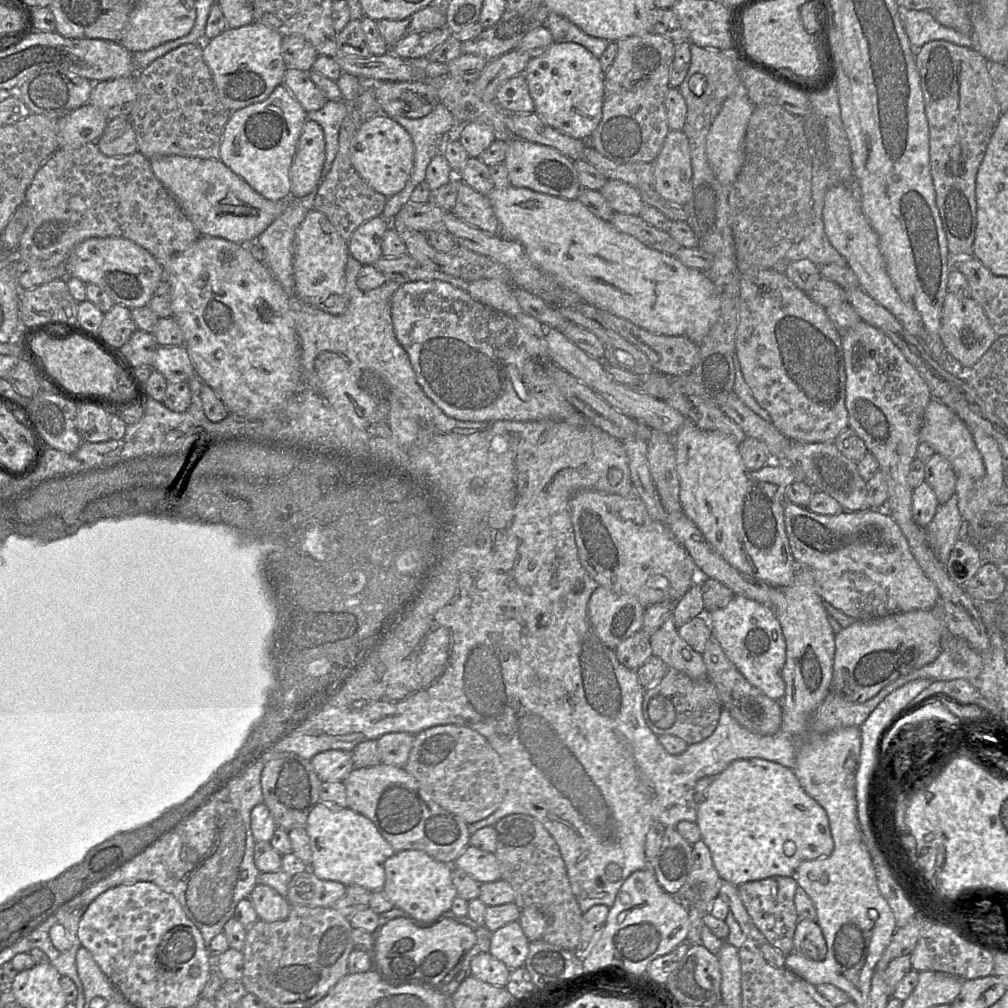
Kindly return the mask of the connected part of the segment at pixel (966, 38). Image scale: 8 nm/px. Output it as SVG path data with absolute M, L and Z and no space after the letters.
M899 7L899 18L909 39L909 43L912 46L914 55L916 54L917 49L934 40L944 40L959 46L974 48L974 41L971 34L965 35L952 28L943 26L934 19L928 10L912 10Z

